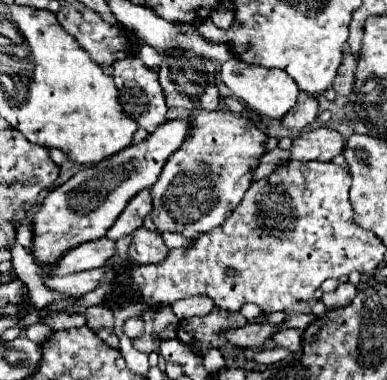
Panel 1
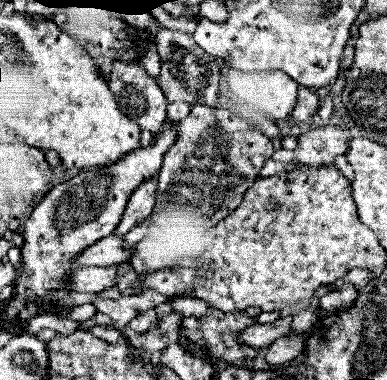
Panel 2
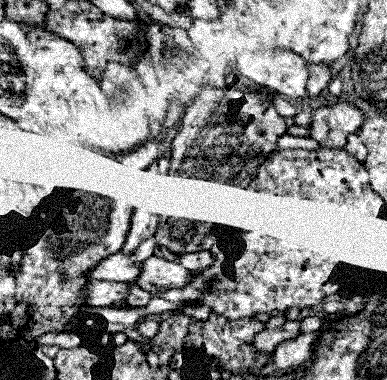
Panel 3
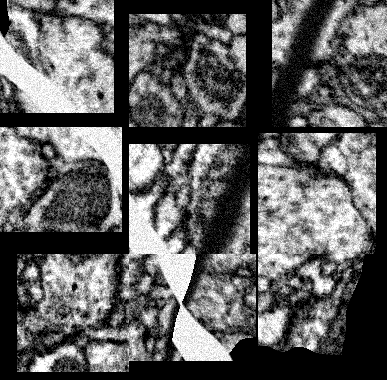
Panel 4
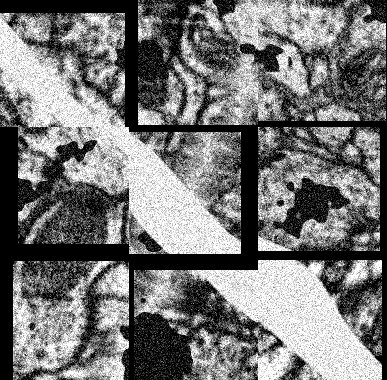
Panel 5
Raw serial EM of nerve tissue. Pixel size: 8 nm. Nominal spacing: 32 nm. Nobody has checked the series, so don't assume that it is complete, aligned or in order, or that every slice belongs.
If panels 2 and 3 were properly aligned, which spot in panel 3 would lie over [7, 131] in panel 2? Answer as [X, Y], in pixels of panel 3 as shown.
[3, 116]

